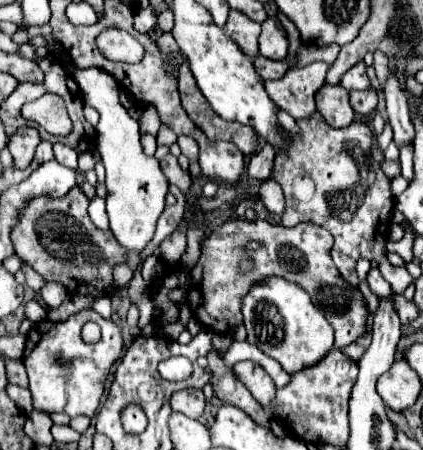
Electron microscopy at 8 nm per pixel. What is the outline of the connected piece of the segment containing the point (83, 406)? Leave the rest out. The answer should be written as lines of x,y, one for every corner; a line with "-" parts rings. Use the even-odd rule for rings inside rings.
79,312
63,322
43,320
33,328
39,336
37,340
27,338
23,364
29,374
29,390
33,398
33,410
37,412
61,412
69,418
95,416
99,400
103,396
103,386
109,376
111,364
123,354
121,330
111,322
103,320
97,312
-
93,320
101,326
101,340
95,344
85,344
81,340
81,326

